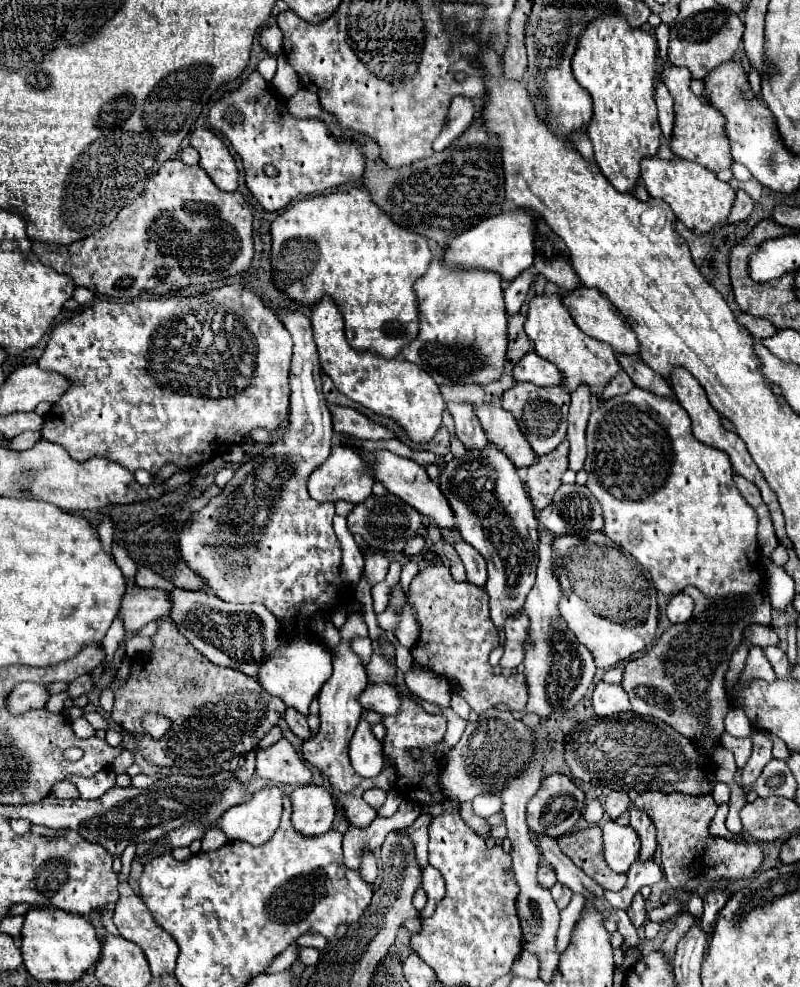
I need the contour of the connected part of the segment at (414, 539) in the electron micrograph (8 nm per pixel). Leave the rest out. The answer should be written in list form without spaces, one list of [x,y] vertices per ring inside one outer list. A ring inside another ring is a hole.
[[[412,535],[410,539],[408,539],[408,543],[406,543],[406,547],[404,547],[404,553],[406,555],[416,555],[416,553],[420,553],[422,549],[424,549],[424,537],[422,535]]]

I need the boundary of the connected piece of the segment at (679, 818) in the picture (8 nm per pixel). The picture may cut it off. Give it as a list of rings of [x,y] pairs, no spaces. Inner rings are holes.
[[[646,791],[646,793],[638,795],[632,803],[636,807],[644,809],[650,815],[650,819],[654,821],[656,831],[658,831],[658,845],[660,845],[660,853],[662,853],[662,869],[664,869],[664,875],[666,875],[668,883],[674,889],[678,889],[678,891],[696,893],[698,889],[714,887],[720,881],[732,883],[732,881],[748,879],[748,877],[752,877],[760,869],[760,865],[764,861],[764,851],[762,851],[760,841],[750,841],[748,845],[738,845],[738,843],[726,841],[722,837],[710,835],[708,827],[710,827],[710,821],[712,821],[718,807],[711,794],[694,797],[694,795],[682,795],[682,793]]]

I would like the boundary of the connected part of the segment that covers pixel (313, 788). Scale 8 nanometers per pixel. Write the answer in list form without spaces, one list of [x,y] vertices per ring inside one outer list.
[[[302,785],[294,789],[292,799],[292,823],[302,835],[322,835],[332,829],[336,805],[332,795],[318,785]]]

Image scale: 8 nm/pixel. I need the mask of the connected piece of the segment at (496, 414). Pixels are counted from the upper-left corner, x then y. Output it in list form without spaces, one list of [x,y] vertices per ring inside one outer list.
[[[482,403],[474,407],[474,413],[480,419],[480,425],[488,435],[488,441],[494,443],[518,469],[526,469],[534,463],[536,455],[530,443],[520,433],[512,413],[494,403]]]

